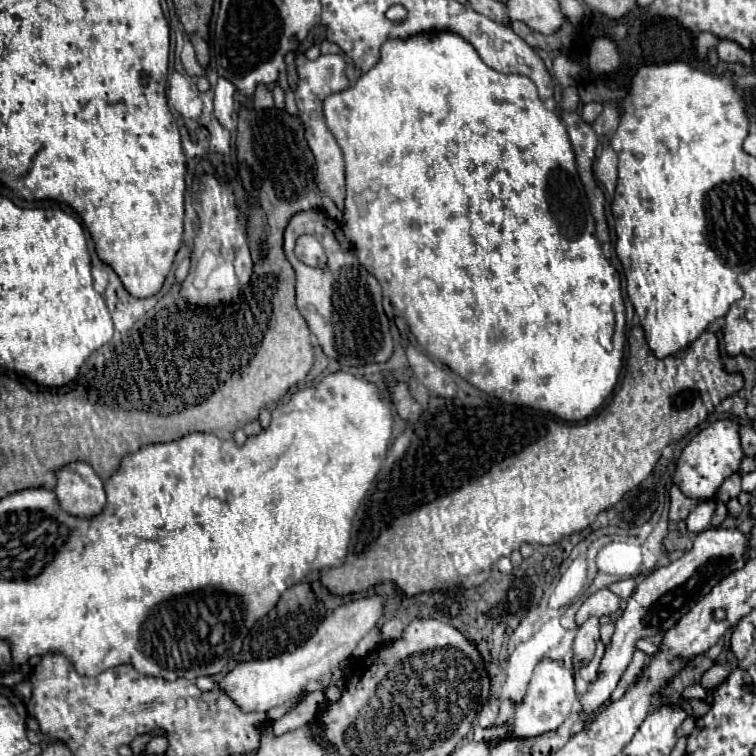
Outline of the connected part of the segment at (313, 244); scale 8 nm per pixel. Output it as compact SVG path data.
M307 235L307 255L305 255L305 265L309 265L309 267L321 267L321 269L327 267L325 251L323 251L321 243L319 243L315 237L311 237L311 235Z

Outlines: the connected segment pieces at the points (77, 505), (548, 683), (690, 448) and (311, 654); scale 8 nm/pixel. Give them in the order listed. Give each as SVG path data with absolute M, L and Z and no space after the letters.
M81 461L69 463L59 469L55 493L61 507L69 515L81 519L99 515L107 503L101 477L93 471L89 463Z
M541 661L533 671L533 679L529 683L527 697L523 699L523 703L515 707L511 701L501 701L501 711L499 711L499 717L497 717L497 725L501 725L507 717L513 717L515 719L513 733L521 739L539 737L543 733L555 731L557 727L561 727L565 723L567 715L573 711L575 695L577 693L575 693L573 673L557 661Z
M719 419L709 427L701 429L689 445L681 451L675 471L675 485L691 499L711 499L725 477L739 469L743 451L739 445L739 431L733 419Z
M363 597L353 603L341 605L323 623L317 627L317 633L297 647L291 653L281 653L267 660L252 660L249 663L239 663L233 671L225 675L219 683L219 689L225 691L243 711L269 711L275 705L283 705L289 699L297 699L305 693L305 685L311 681L319 681L329 675L335 667L339 667L355 649L357 641L365 637L383 613L381 597Z

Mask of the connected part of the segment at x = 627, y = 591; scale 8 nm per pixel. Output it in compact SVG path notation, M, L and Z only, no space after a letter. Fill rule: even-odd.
M621 579L621 581L615 581L609 585L609 589L619 597L619 599L629 599L631 593L633 593L633 579Z

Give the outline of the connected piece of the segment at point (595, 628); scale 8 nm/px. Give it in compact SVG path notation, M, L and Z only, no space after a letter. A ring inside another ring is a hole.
M589 617L577 629L577 635L575 635L575 641L573 641L573 653L575 653L577 669L589 663L589 659L595 653L597 641L599 641L599 619L597 617Z

